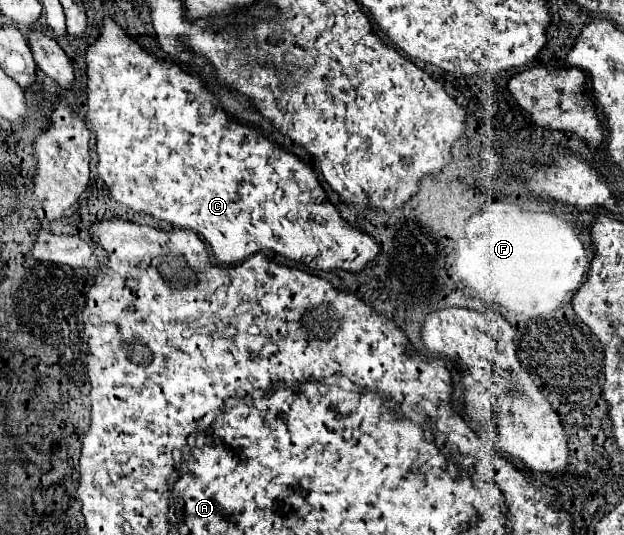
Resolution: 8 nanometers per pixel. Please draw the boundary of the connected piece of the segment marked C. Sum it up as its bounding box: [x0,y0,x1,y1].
[85,19,379,271]

